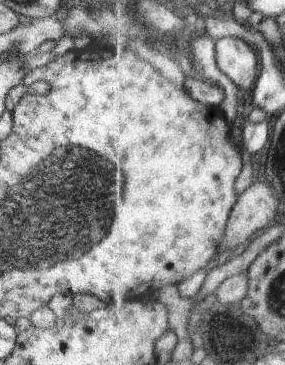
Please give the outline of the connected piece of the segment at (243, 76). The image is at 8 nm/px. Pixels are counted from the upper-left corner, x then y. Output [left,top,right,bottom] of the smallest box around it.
[217,36,260,90]

